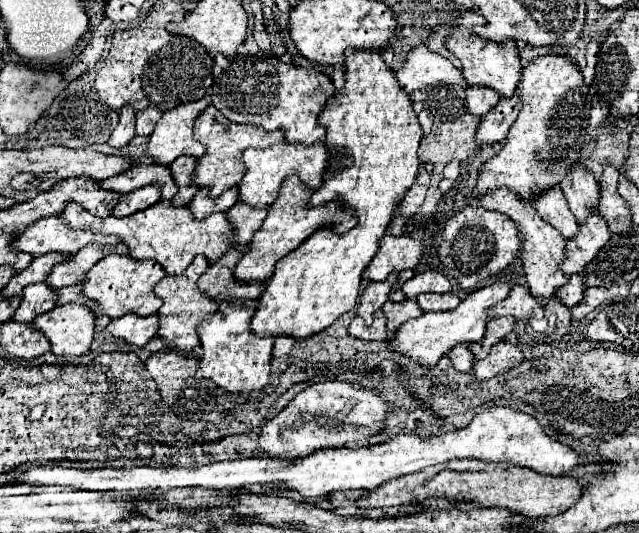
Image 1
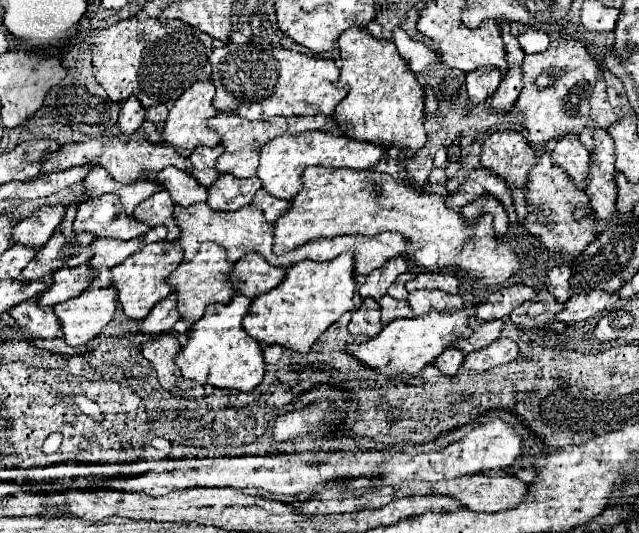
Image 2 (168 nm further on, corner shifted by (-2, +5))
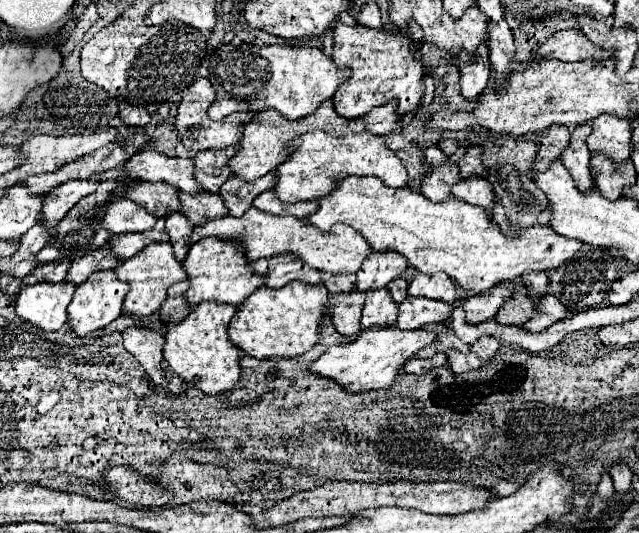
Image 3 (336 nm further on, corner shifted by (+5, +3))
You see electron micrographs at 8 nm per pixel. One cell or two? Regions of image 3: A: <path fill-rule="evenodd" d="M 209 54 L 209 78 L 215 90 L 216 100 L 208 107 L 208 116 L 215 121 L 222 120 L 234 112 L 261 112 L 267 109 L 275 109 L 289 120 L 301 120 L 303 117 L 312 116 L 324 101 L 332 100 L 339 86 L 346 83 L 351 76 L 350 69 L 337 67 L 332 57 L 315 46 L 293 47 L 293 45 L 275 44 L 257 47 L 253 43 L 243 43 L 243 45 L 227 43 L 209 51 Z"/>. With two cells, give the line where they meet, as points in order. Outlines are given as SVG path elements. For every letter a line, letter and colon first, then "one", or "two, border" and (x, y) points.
A: one

